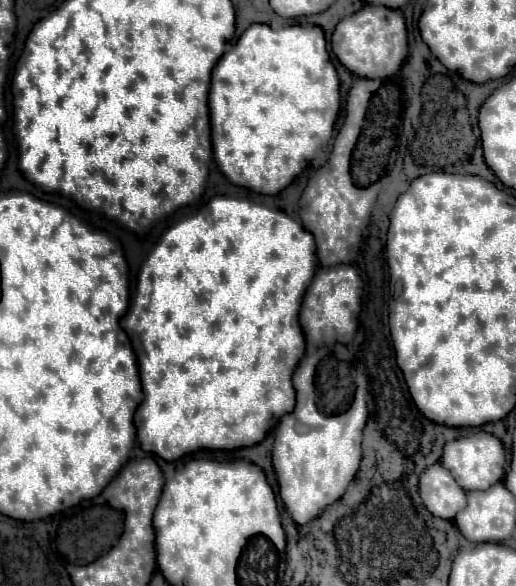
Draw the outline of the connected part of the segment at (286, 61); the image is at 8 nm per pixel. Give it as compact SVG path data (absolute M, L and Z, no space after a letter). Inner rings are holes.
M253 23L213 69L209 89L213 155L225 177L257 193L275 195L287 187L305 167L309 155L329 143L341 109L339 75L329 59L323 27L287 25L273 31L265 23Z

